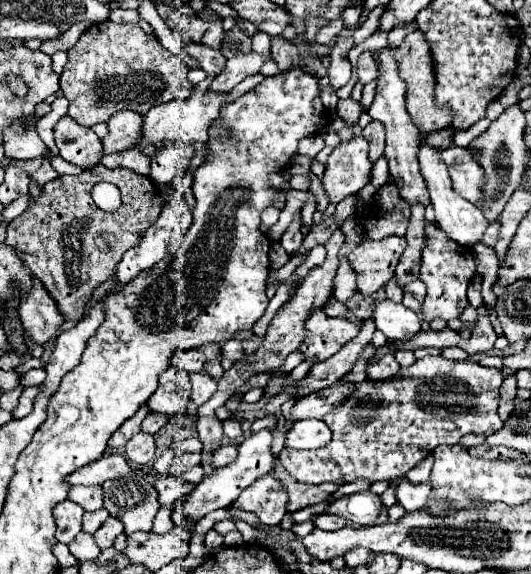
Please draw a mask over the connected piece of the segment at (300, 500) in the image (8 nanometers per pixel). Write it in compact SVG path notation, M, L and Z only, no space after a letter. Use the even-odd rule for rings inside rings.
M277 462L277 466L273 466L273 472L269 472L273 476L277 476L277 480L281 480L281 488L285 488L285 492L289 494L289 502L287 502L287 512L297 512L303 510L307 506L325 502L339 486L339 484L319 484L319 486L307 486L303 482L295 482L291 480L291 476L285 472L285 468Z

